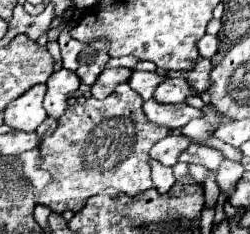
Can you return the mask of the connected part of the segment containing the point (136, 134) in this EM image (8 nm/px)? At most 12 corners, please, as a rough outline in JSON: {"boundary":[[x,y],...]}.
{"boundary":[[119,83],[69,105],[41,145],[41,203],[81,211],[103,189],[153,187],[169,127]]}

